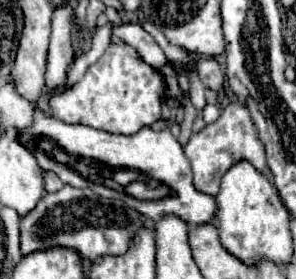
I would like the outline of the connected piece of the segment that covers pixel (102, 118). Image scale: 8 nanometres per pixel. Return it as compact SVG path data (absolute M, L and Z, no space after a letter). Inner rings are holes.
M111 43L103 57L93 63L83 79L71 87L61 87L49 97L51 117L63 123L81 123L103 129L107 133L133 135L143 127L149 127L161 119L161 101L165 95L163 75L141 61L137 51L127 43Z

